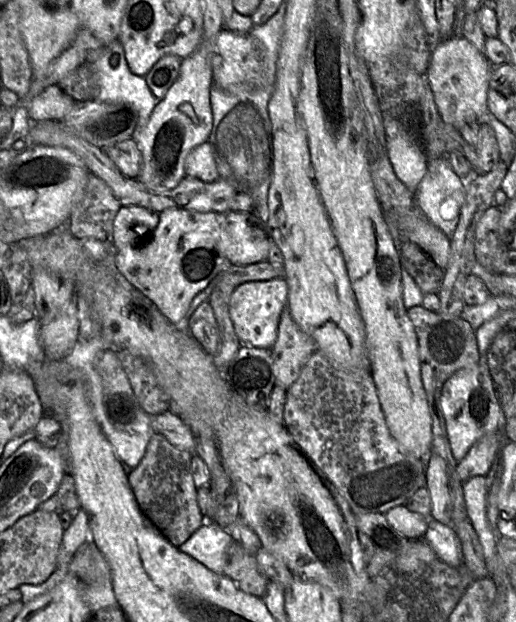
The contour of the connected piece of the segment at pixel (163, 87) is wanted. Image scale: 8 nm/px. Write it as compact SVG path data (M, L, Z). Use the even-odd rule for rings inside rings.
M174 54L160 58L145 76L145 80L157 99L163 98L180 75L182 59Z

